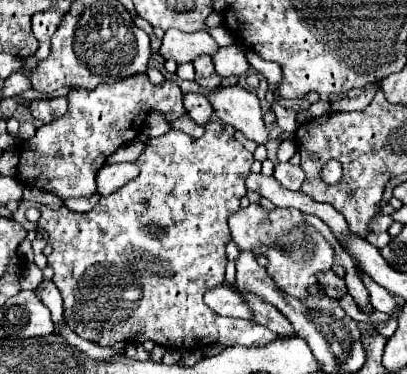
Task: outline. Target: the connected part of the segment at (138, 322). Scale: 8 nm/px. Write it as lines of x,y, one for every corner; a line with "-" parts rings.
207,123
201,139
193,139
183,131
149,139
137,159
141,175
119,191
101,197
87,213
73,213
67,207
53,211
39,203
21,201
19,211
31,205
41,211
37,227
47,231
47,241
53,247
47,263
55,273
53,283
63,295
65,323
79,337
101,347
117,341
143,343
149,339
173,351
193,351
215,343
263,347
275,341
277,335
267,327
247,319
221,317
203,303
203,293
225,281
225,245
231,241
227,217
239,209
239,201
247,193
245,177
253,161
253,153
237,143
223,125

